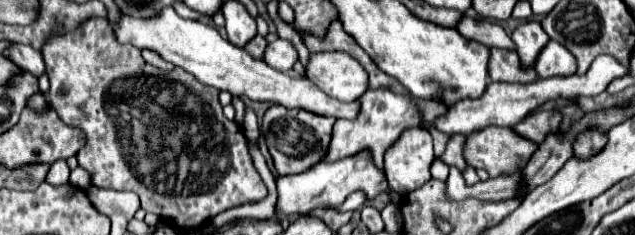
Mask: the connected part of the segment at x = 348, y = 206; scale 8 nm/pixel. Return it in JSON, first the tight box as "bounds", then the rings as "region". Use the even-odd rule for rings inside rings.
{"bounds":[334,191,366,211],"region":[[[356,191],[354,195],[350,195],[350,199],[346,199],[346,203],[342,203],[342,207],[334,207],[334,211],[354,211],[364,203],[366,203],[366,195],[362,195],[362,191]]]}

